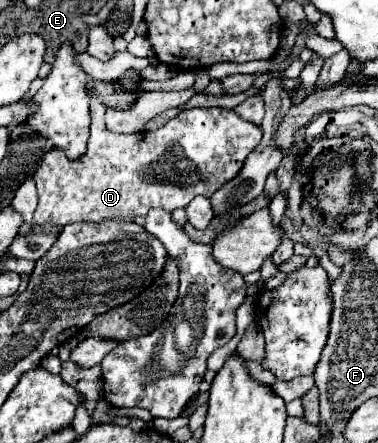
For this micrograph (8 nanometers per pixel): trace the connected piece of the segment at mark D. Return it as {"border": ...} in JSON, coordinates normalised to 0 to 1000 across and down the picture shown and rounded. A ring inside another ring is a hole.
{"border":[[[582,242],[492,246],[413,296],[354,305],[286,296],[265,269],[249,269],[233,336],[222,354],[212,354],[212,363],[190,363],[164,336],[132,336],[101,372],[101,386],[90,395],[101,422],[95,503],[106,512],[143,503],[143,512],[169,517],[185,503],[265,508],[280,499],[354,499],[360,490],[386,490],[392,472],[434,472],[455,481],[471,467],[492,467],[519,440],[556,445],[577,422],[608,409],[635,386],[646,359],[688,323],[688,314],[693,291],[683,282],[656,278],[619,260],[619,251]],[[429,350],[434,386],[418,381]]]}

